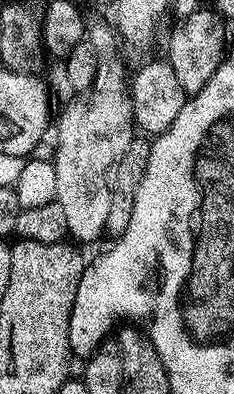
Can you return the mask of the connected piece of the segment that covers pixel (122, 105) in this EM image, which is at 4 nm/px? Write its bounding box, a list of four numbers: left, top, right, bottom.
[52,16,136,243]

